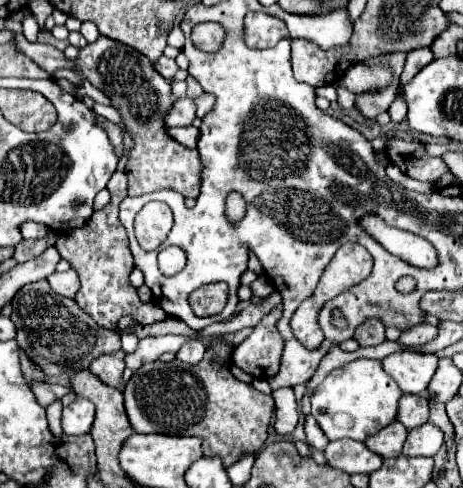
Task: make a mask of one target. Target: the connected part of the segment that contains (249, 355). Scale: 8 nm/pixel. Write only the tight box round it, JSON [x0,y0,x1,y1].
[233,305,284,379]

